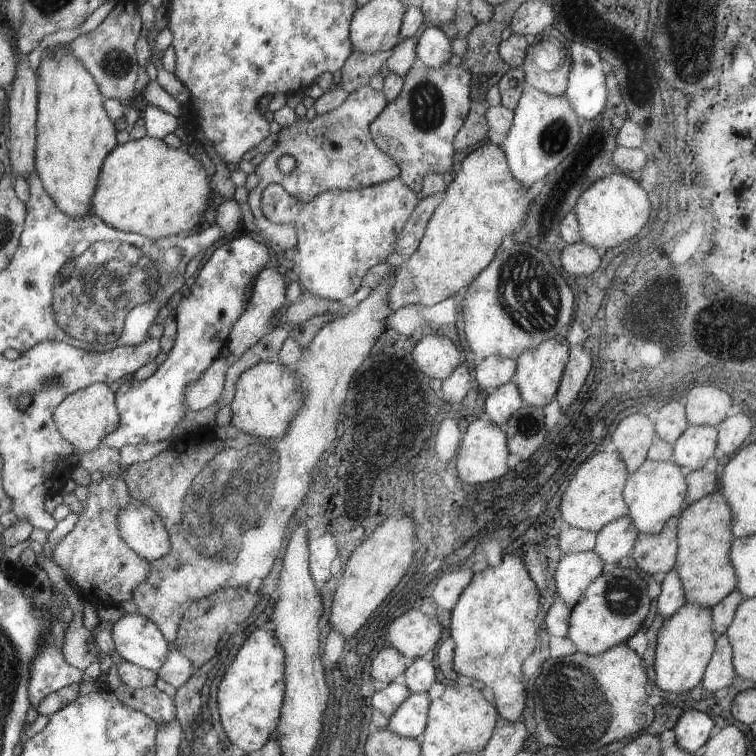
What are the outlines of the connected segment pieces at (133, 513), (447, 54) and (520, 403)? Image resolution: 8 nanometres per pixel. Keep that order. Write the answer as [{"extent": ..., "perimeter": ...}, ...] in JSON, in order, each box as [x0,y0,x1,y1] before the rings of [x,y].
[{"extent":[121,502,173,562],"perimeter":[[[135,502],[121,510],[121,536],[123,540],[149,562],[165,558],[173,550],[173,540],[163,516],[147,502]]]},{"extent":[417,26,453,68],"perimeter":[[[429,26],[417,44],[419,60],[429,68],[441,68],[443,64],[449,64],[453,56],[453,48],[451,48],[453,40],[449,38],[451,36],[443,28]]]},{"extent":[485,380,525,428],"perimeter":[[[511,380],[499,390],[489,392],[485,400],[485,418],[491,424],[497,424],[503,428],[509,422],[509,418],[515,412],[519,412],[523,406],[525,406],[525,398],[521,396],[521,388],[517,386],[517,382]]]}]

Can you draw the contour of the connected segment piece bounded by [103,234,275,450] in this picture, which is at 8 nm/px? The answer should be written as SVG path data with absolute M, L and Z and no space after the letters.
M253 234L247 236L239 236L235 240L231 240L229 244L223 244L219 250L213 252L211 260L205 264L205 268L199 272L199 278L191 290L191 296L185 298L179 308L177 308L177 338L175 338L175 346L169 350L167 360L157 368L157 372L147 378L147 380L127 380L125 384L121 384L119 392L117 392L117 408L121 412L121 428L113 434L109 434L103 440L103 446L107 448L117 448L123 450L125 446L139 446L139 444L159 444L169 440L171 436L177 434L177 426L183 420L183 416L187 414L187 392L185 388L193 382L197 382L225 352L227 352L227 342L233 334L235 324L241 320L241 316L247 312L249 302L245 298L247 286L255 284L255 278L259 276L259 272L267 266L275 264L275 256L271 252L269 246L265 246L265 242Z

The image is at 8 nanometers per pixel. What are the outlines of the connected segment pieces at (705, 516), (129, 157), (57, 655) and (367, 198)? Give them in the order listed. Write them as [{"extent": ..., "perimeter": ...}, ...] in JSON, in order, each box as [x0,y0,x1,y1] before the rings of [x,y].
[{"extent":[671,492,745,636],"perimeter":[[[713,492],[681,510],[677,526],[677,564],[671,570],[679,576],[685,602],[701,608],[711,608],[711,628],[715,636],[725,636],[727,628],[733,622],[735,608],[745,600],[737,592],[737,576],[729,560],[731,544],[735,536],[731,532],[733,512],[721,492]]]},{"extent":[93,134,215,240],"perimeter":[[[149,134],[141,140],[131,138],[109,154],[101,172],[97,196],[93,198],[93,210],[95,216],[123,232],[153,240],[179,236],[179,232],[193,230],[211,206],[211,196],[215,192],[211,180],[213,176],[209,176],[205,166],[187,150],[173,148],[165,140]]]},{"extent":[31,644,75,710],"perimeter":[[[55,644],[45,646],[45,652],[41,652],[33,664],[31,700],[35,710],[39,710],[43,700],[69,686],[69,674],[73,668],[75,666],[69,664],[63,650],[59,650]]]},{"extent":[263,176,421,302],"perimeter":[[[401,176],[357,192],[327,190],[311,202],[301,202],[281,184],[273,184],[263,196],[265,216],[275,224],[295,226],[299,232],[295,262],[301,270],[297,278],[301,288],[333,302],[353,296],[365,286],[369,272],[395,252],[393,244],[397,244],[401,232],[405,232],[405,226],[413,218],[413,212],[417,212],[419,204],[421,196],[409,188]]]}]

